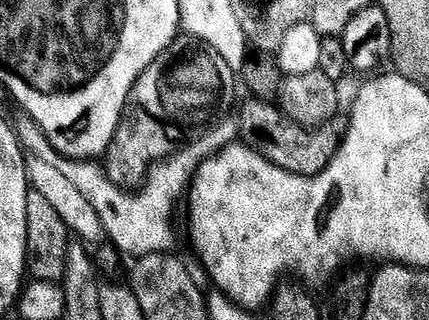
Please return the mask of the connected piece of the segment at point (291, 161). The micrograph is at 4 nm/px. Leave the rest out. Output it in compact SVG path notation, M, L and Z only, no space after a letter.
M249 98L250 101L241 104L240 125L257 137L257 150L279 168L286 169L298 176L316 176L332 163L333 157L341 147L348 134L351 116L341 113L335 120L325 123L317 129L298 126L285 112L273 102L259 98Z

